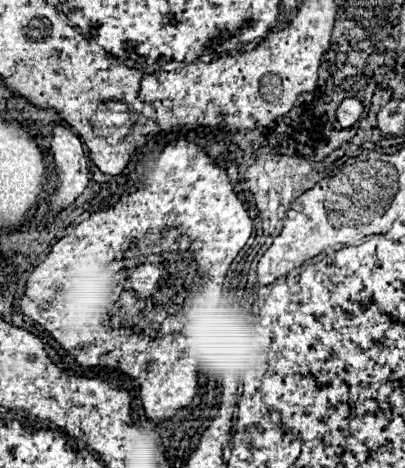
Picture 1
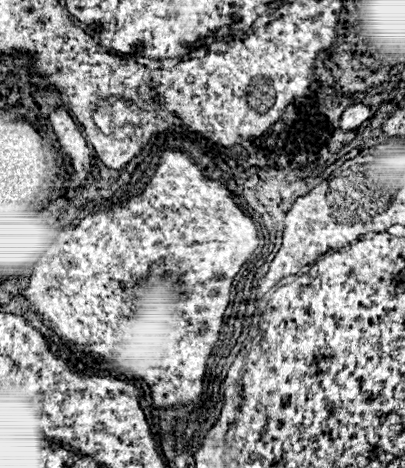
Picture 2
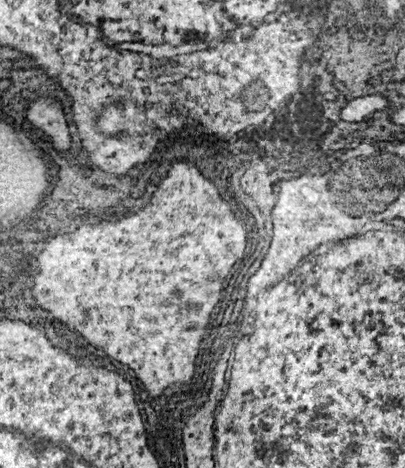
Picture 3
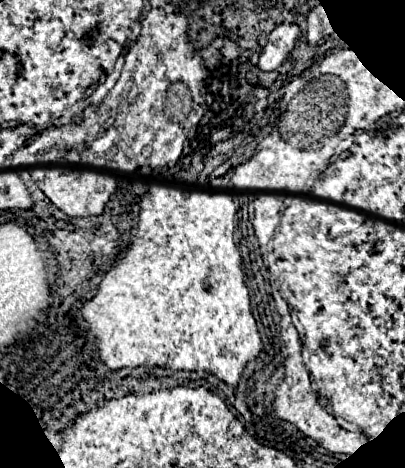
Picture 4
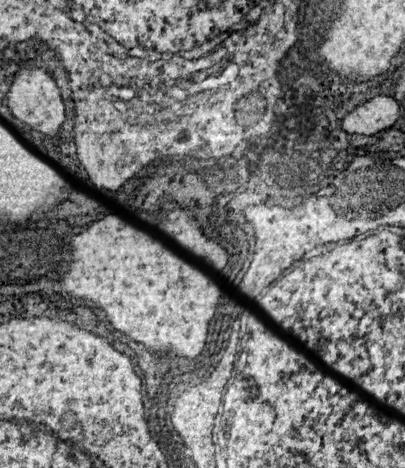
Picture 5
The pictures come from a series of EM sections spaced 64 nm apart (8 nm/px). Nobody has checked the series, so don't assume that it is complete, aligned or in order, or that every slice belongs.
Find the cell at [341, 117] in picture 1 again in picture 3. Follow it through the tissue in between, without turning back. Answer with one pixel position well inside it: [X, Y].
[359, 110]

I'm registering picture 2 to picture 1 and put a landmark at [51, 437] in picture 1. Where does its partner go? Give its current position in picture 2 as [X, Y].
[50, 450]

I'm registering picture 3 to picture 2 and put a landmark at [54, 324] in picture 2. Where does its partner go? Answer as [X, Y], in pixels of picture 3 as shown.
[55, 327]

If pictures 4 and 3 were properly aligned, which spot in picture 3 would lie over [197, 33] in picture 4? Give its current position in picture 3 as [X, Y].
[301, 57]

